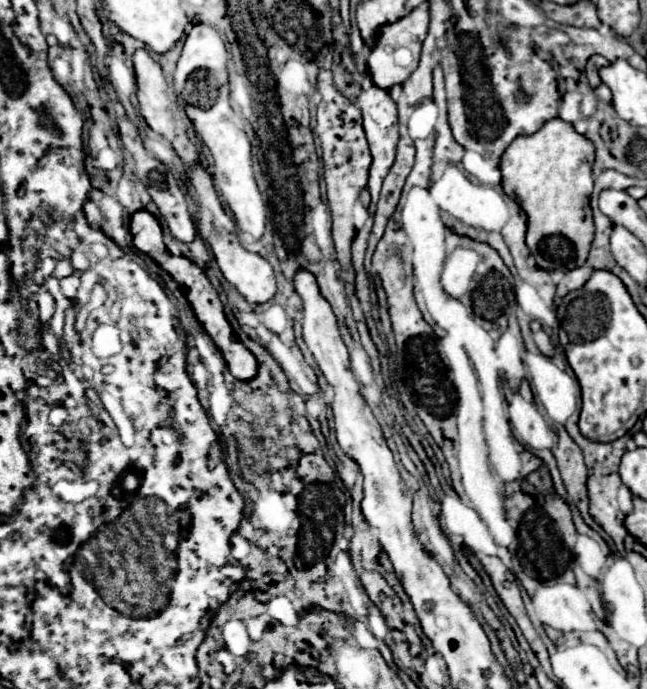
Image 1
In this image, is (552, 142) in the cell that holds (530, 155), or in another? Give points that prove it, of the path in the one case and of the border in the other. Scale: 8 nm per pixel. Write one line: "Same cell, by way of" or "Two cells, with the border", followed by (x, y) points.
Same cell, by way of (545, 154)

